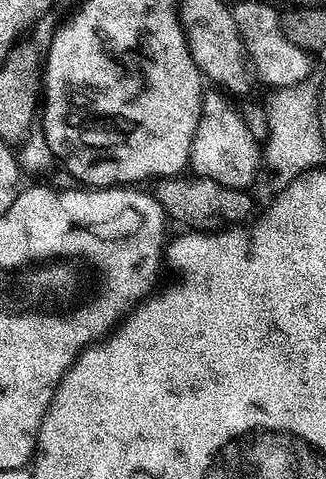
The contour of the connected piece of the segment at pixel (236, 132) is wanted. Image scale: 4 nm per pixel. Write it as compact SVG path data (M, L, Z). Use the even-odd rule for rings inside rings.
M211 90L204 94L199 124L191 137L190 170L195 170L192 172L198 178L215 181L217 185L250 188L255 174L259 169L261 171L261 143L254 139L245 121L239 116L236 104L230 103L231 99L226 94Z

